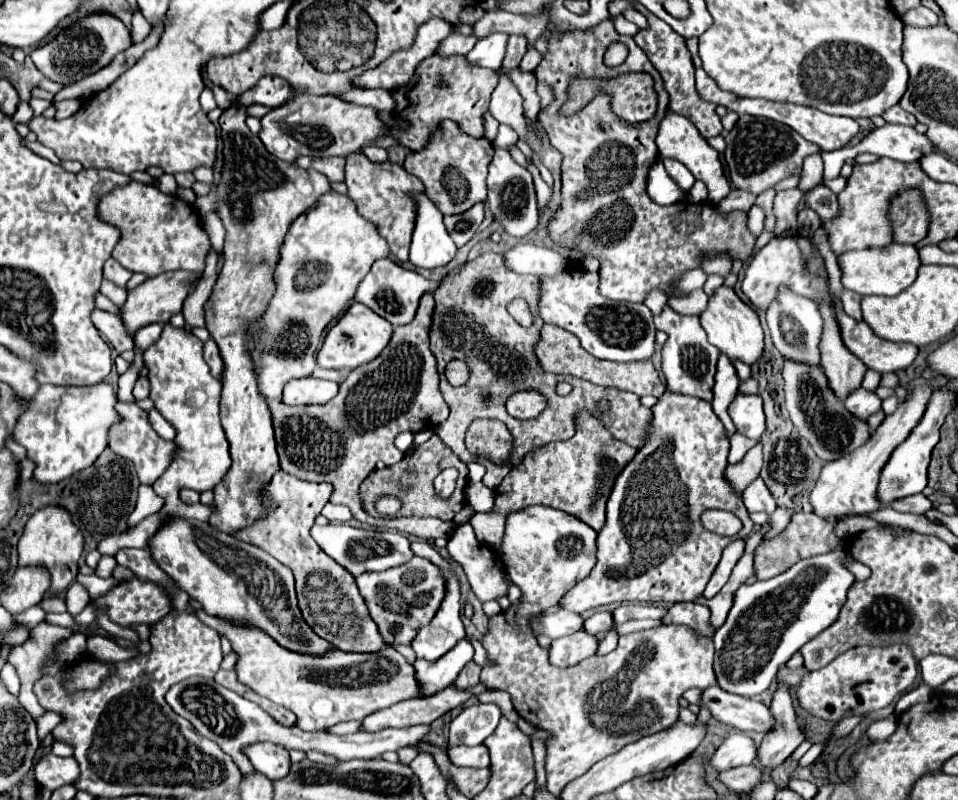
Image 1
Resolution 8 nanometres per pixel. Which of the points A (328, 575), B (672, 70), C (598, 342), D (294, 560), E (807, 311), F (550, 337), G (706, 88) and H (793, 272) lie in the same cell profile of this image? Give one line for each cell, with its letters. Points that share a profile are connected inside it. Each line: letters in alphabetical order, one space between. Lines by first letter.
A D
B
C
E
F
G
H

